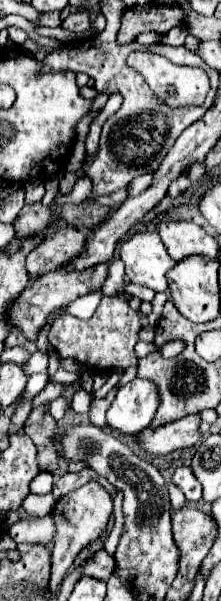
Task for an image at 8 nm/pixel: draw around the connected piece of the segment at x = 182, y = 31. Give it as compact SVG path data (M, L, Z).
M178 24L178 26L176 26L176 28L172 28L168 34L164 34L164 36L160 38L160 42L174 44L174 46L180 46L180 44L184 44L186 36L188 36L188 30L184 28L184 24Z

